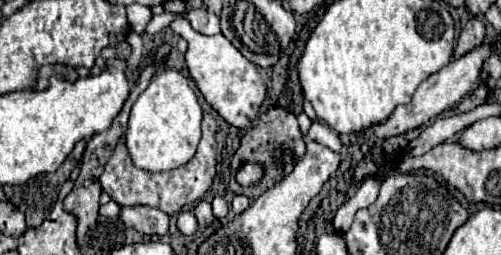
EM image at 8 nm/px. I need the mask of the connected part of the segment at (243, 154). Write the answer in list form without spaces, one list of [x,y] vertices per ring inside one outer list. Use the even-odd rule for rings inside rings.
[[[268,106],[260,118],[258,118],[258,124],[254,128],[250,128],[244,136],[242,136],[242,142],[240,142],[240,148],[236,150],[234,158],[232,158],[232,164],[230,164],[230,172],[232,172],[232,180],[230,180],[230,190],[234,194],[244,194],[248,196],[250,200],[256,200],[258,196],[262,196],[268,188],[276,186],[284,176],[288,176],[294,168],[294,164],[306,154],[306,144],[304,144],[304,136],[300,132],[300,126],[298,126],[298,120],[292,112],[280,108],[280,106]],[[248,160],[258,160],[264,164],[264,178],[250,186],[250,188],[242,188],[236,184],[234,176],[238,172],[238,168],[248,162]]]

